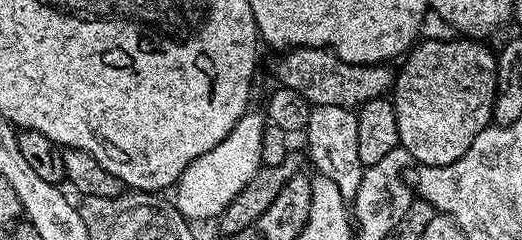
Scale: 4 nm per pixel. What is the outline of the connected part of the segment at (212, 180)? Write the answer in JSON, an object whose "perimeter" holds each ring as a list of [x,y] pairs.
{"perimeter":[[[246,111],[231,127],[227,139],[223,143],[215,143],[211,151],[199,155],[199,159],[192,161],[188,167],[181,172],[175,182],[177,197],[175,204],[190,222],[205,221],[208,217],[218,218],[231,199],[251,183],[251,179],[261,168],[261,156],[263,155],[263,131],[267,124],[264,112]]]}

